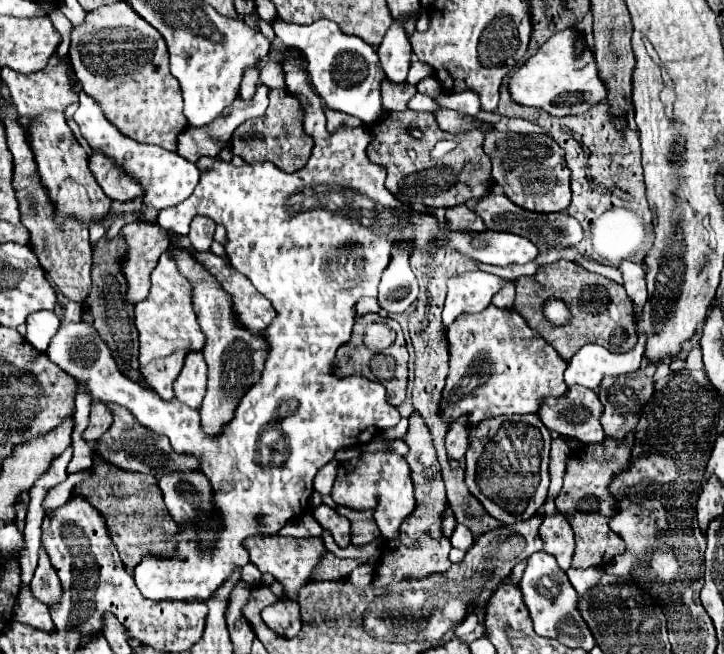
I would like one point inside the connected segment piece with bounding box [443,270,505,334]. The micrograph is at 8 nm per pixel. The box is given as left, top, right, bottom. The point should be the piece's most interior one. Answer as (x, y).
(467, 293)

